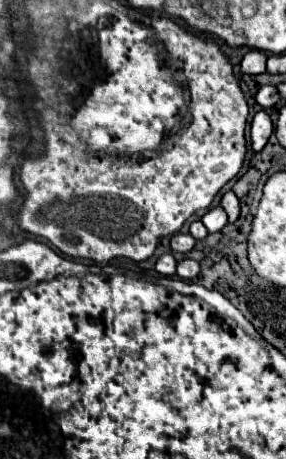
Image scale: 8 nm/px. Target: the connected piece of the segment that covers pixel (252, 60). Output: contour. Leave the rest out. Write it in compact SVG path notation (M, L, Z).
M249 51L243 61L241 61L241 69L243 73L249 73L249 75L259 75L259 73L265 73L265 61L267 61L267 55L263 51Z

